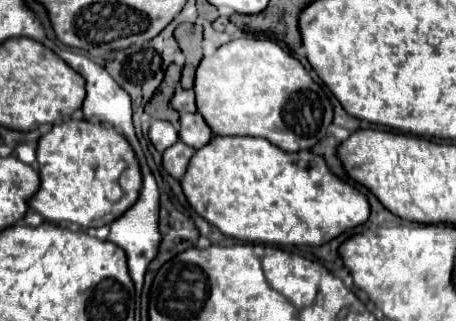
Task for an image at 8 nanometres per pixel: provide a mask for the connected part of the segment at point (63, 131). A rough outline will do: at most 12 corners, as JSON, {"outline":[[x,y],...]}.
{"outline":[[89,120],[37,142],[47,222],[99,228],[139,196],[129,142]]}

